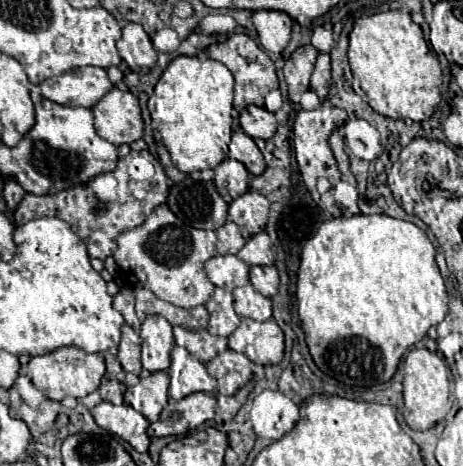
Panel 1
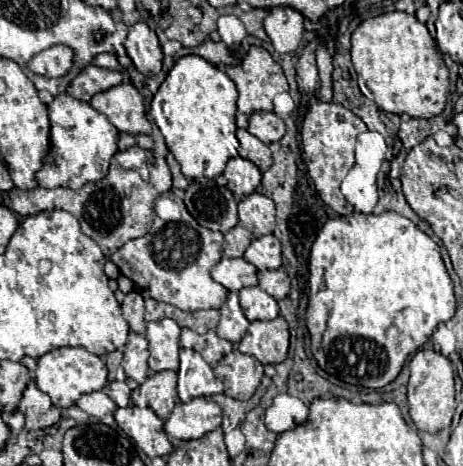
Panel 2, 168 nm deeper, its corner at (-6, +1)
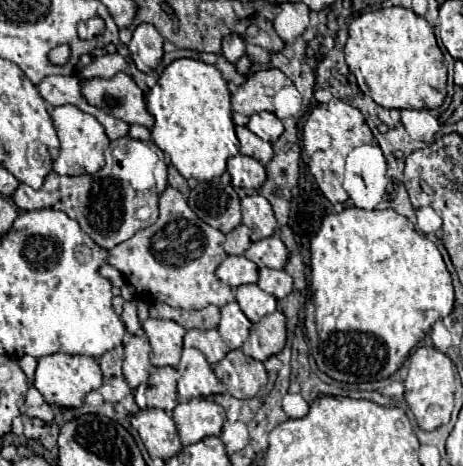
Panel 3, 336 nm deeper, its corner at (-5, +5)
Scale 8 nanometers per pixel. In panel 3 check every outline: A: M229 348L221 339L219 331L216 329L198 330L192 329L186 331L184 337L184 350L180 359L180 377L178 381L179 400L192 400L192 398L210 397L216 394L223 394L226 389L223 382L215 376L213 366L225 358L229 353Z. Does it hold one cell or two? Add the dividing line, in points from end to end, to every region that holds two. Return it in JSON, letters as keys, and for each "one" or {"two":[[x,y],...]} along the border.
{"A":{"two":[[184,347],[195,347],[213,365]]}}

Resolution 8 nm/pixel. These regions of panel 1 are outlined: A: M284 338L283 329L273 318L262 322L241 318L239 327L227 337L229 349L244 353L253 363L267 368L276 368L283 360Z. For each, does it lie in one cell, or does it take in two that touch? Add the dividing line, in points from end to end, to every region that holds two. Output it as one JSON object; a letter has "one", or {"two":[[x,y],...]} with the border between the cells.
{"A":"one"}

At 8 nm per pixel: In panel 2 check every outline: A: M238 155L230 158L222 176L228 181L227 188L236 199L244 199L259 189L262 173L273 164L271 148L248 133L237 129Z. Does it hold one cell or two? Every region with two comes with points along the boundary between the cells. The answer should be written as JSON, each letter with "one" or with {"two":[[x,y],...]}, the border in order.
{"A":{"two":[[238,155],[248,159],[261,173]]}}

